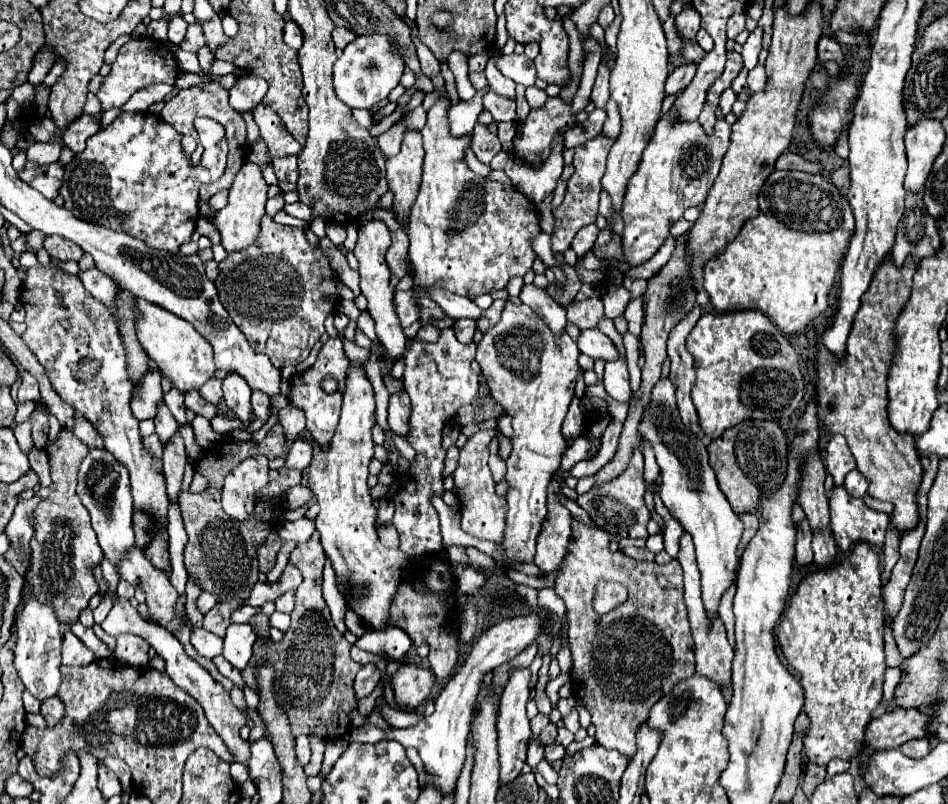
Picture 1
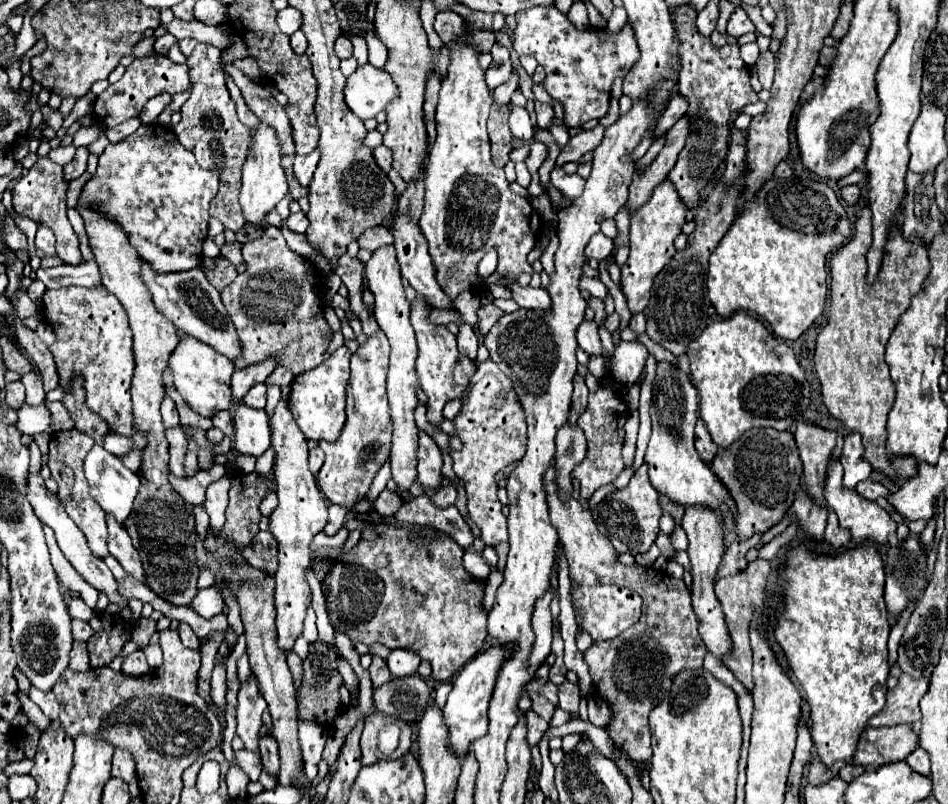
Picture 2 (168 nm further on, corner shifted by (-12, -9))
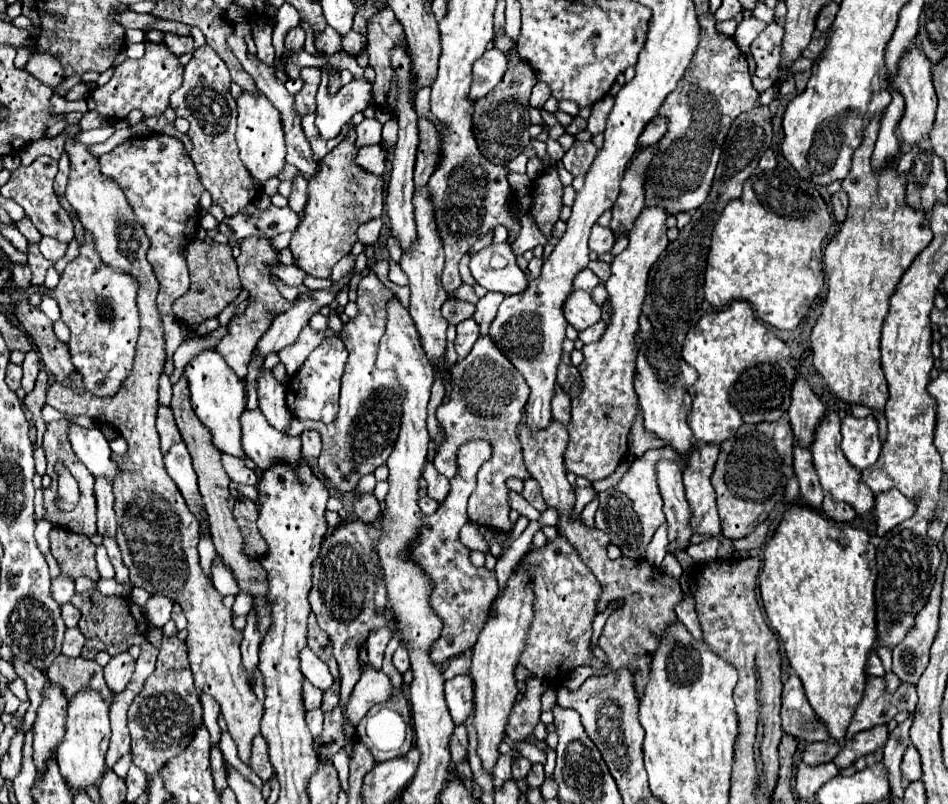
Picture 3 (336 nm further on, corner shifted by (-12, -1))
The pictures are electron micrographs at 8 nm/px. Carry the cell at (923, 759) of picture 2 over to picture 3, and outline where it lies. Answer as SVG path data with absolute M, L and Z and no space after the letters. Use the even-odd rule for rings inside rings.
M910 744L908 750L904 752L904 758L902 758L902 778L906 782L914 782L914 780L920 780L922 776L922 764L920 764L920 754L916 752L916 748Z

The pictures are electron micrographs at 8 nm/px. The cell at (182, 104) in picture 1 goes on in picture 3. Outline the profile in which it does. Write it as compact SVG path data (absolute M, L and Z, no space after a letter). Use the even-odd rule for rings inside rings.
M208 44L198 48L192 60L186 64L184 84L172 92L170 106L178 118L186 118L190 122L188 136L194 144L190 158L196 166L200 182L204 182L204 188L212 194L212 200L224 208L226 216L234 216L254 200L260 184L248 176L248 170L238 156L238 144L234 138L236 102L230 98L230 73L220 56Z

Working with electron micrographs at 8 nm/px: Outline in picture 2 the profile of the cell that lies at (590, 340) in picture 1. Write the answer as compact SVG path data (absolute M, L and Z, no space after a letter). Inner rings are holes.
M582 322L578 326L578 332L576 332L576 338L578 338L578 344L580 348L588 354L588 356L602 356L602 342L600 342L600 336L598 336L598 326L594 322Z

